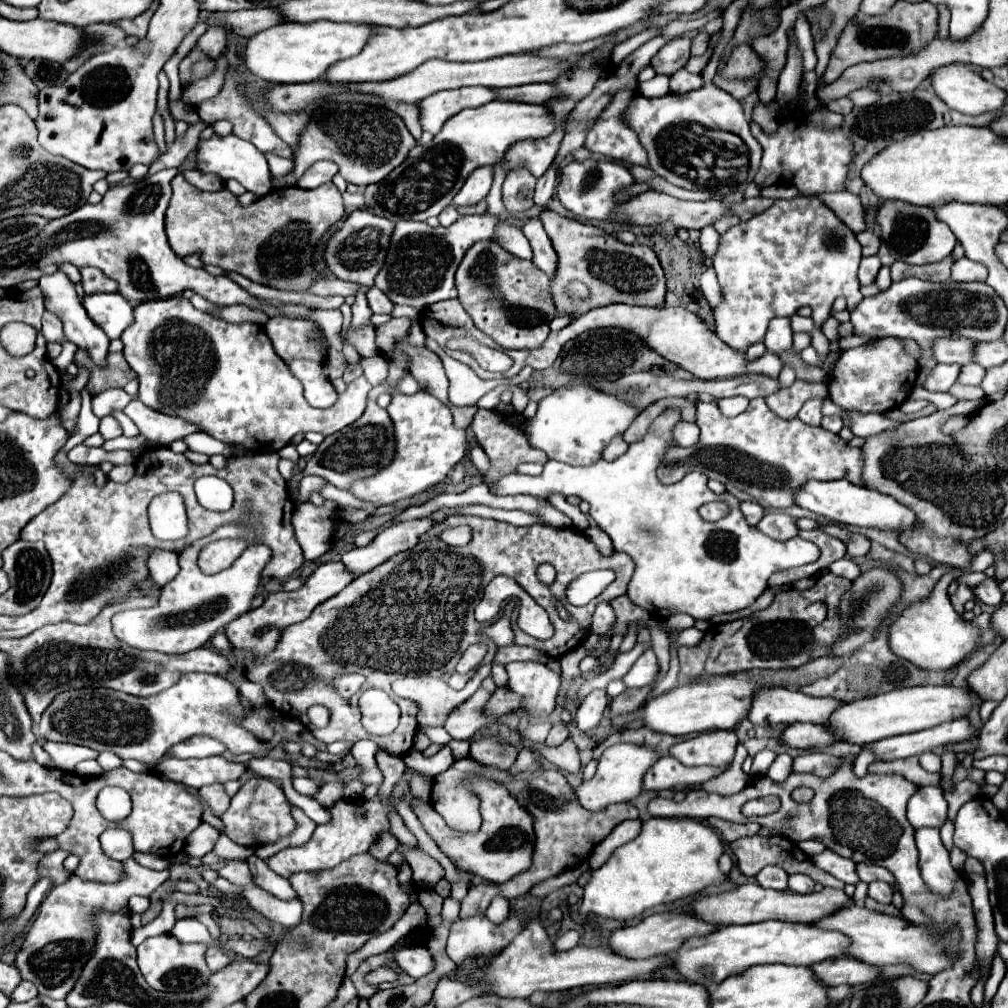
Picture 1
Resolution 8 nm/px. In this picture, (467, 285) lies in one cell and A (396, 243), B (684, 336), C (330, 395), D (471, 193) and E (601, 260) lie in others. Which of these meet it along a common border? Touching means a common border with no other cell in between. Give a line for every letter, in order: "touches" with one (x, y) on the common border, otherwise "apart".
A: touches (461, 261)
B: touches (529, 347)
C: apart
D: apart
E: touches (551, 297)

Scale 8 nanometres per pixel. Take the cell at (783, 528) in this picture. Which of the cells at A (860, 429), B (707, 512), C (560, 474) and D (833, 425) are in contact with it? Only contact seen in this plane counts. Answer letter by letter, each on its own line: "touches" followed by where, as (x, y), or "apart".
A: apart
B: apart
C: touches (772, 537)
D: apart

